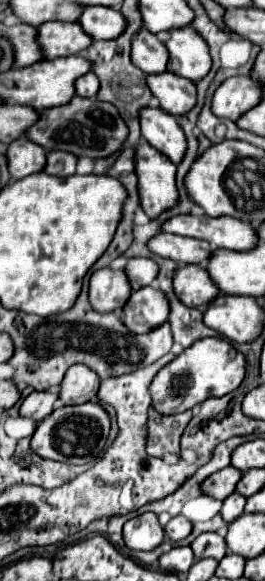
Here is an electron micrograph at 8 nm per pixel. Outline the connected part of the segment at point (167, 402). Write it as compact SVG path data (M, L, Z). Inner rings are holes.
M200 339L192 347L184 349L172 363L162 367L150 385L152 407L162 415L182 413L200 405L210 397L222 397L242 383L246 373L244 355L226 339ZM232 347L232 355L230 355Z

